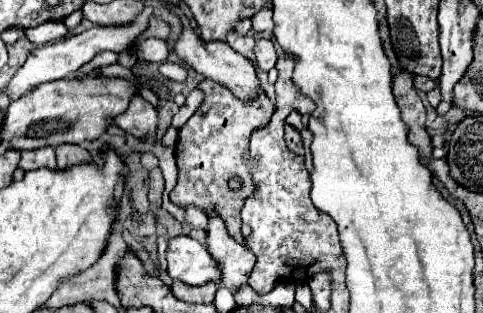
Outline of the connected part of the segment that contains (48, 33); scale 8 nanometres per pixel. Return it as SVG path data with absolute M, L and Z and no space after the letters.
M45 22L45 24L39 24L35 28L26 29L25 37L29 38L33 44L43 45L49 42L53 43L53 40L57 40L65 32L67 32L65 24L61 24L61 22Z

